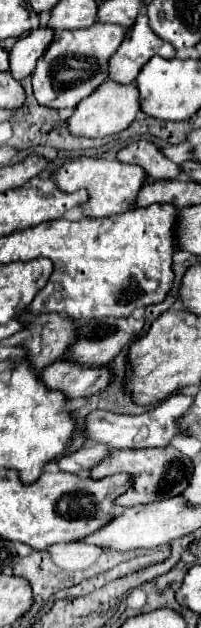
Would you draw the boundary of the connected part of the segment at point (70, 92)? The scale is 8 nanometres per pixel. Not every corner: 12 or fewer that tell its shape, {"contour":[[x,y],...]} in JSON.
{"contour":[[122,26],[60,32],[32,72],[36,100],[76,108],[108,78]]}

